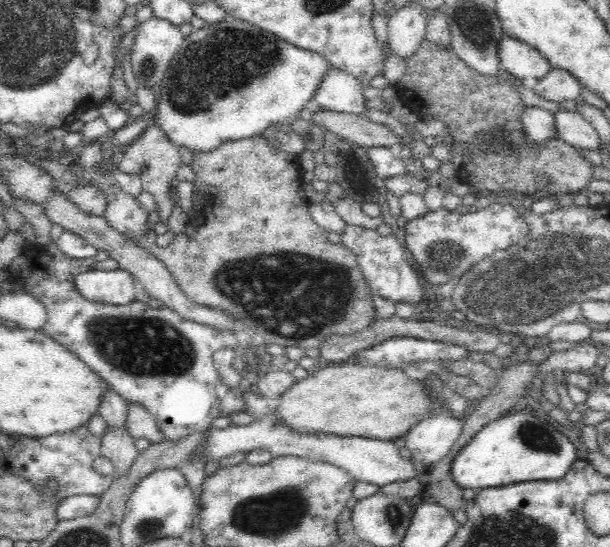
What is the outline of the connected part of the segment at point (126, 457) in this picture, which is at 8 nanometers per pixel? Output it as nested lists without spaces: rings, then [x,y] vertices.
[[[110,426],[100,438],[101,456],[116,464],[113,478],[121,476],[131,466],[138,455],[135,439],[129,434],[125,426]]]

